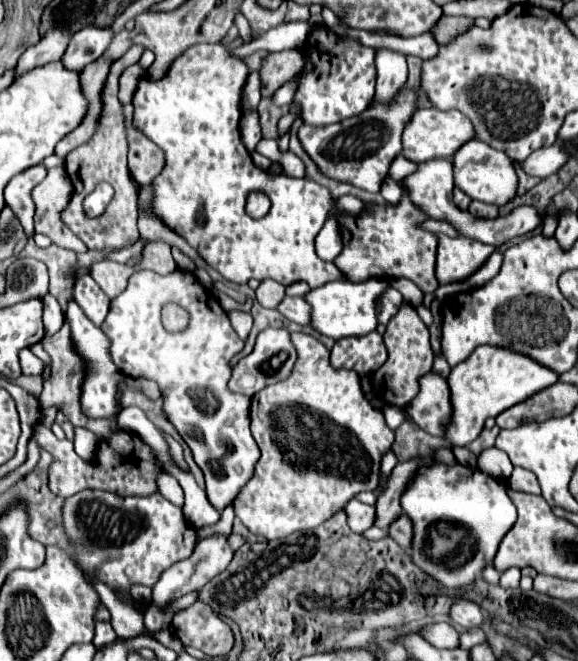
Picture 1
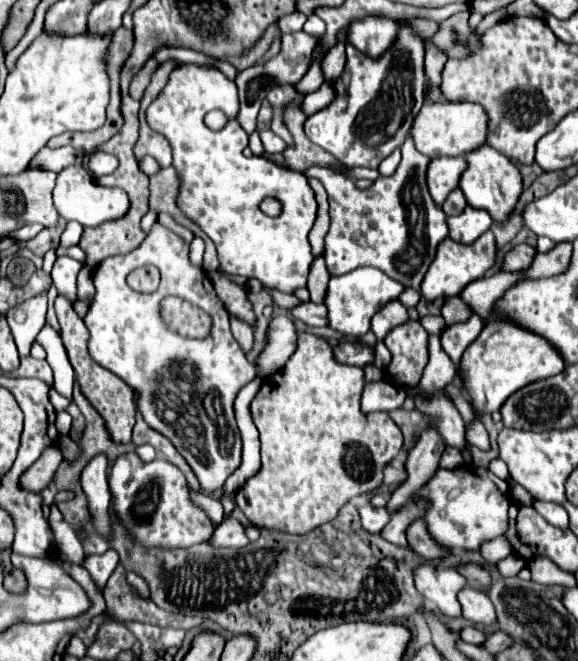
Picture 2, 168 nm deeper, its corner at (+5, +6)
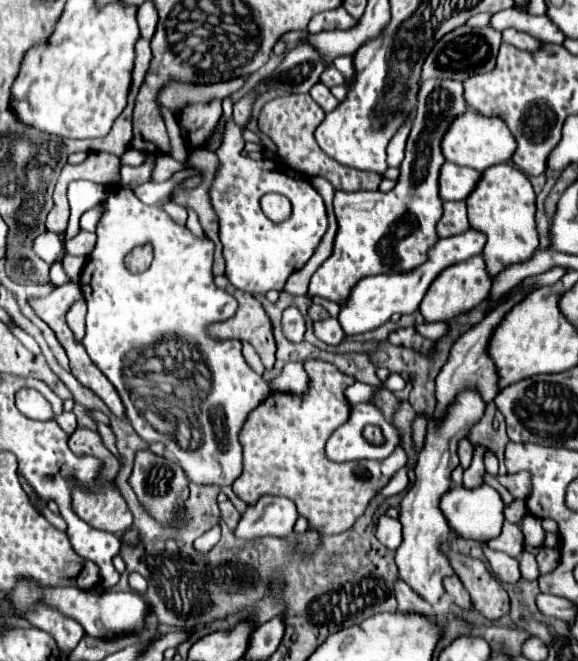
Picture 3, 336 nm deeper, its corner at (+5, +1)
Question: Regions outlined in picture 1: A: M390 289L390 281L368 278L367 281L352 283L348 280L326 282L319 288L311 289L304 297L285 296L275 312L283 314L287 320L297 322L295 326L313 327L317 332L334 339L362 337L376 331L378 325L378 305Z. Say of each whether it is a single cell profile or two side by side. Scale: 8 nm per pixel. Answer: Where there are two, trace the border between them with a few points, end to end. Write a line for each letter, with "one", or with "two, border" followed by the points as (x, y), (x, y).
A: two, border (304, 297), (310, 305), (310, 325)

